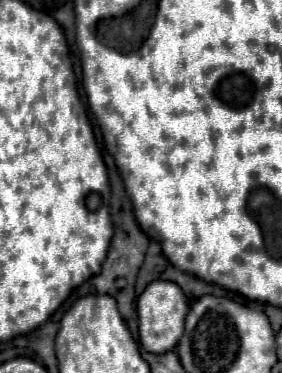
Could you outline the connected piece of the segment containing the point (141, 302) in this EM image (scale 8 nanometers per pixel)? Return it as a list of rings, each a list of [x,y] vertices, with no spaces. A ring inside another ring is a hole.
[[[152,281],[144,293],[138,297],[138,323],[140,323],[140,343],[150,353],[172,351],[184,331],[184,319],[188,313],[188,299],[182,289],[172,281]]]

